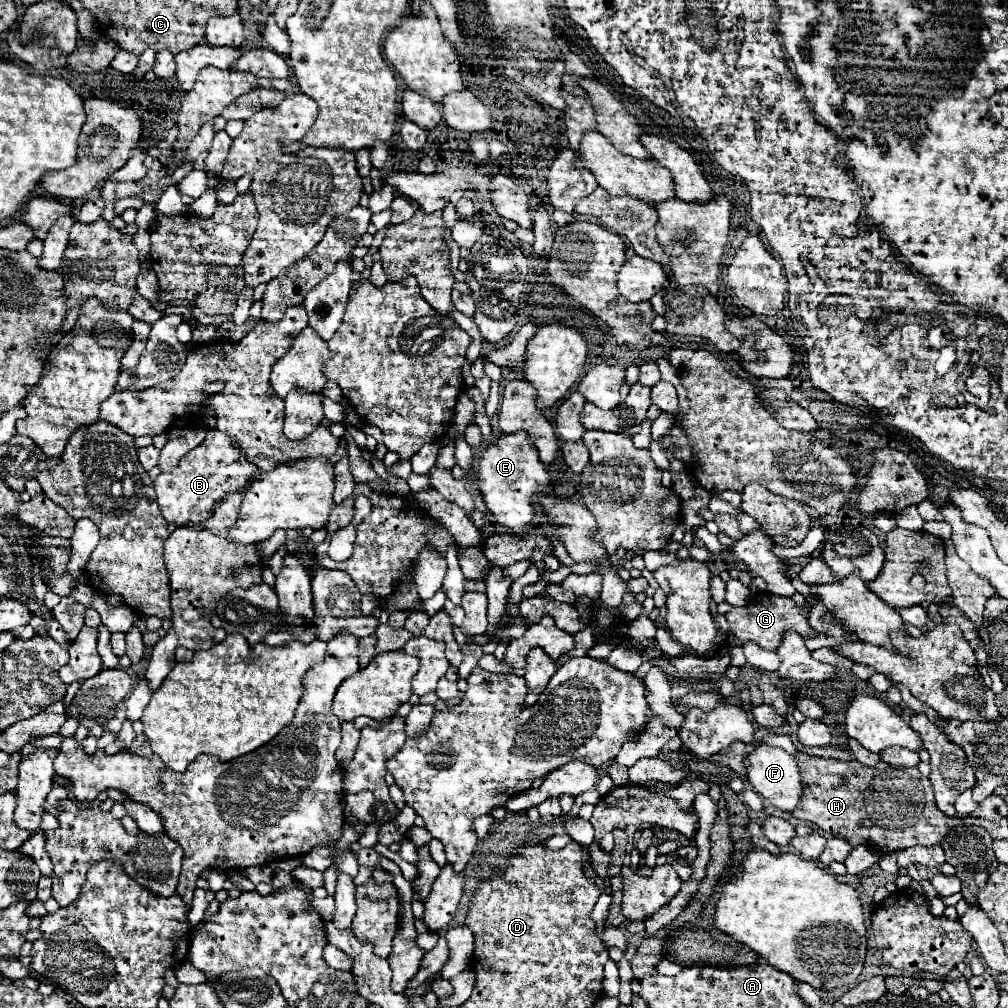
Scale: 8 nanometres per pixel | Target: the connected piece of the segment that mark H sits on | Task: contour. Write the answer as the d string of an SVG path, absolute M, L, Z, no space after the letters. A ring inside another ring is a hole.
M803 751L795 755L801 779L805 779L805 795L801 807L791 811L795 819L809 821L819 829L847 839L851 847L871 847L875 853L887 855L915 845L937 845L945 839L954 817L947 817L935 805L931 783L917 767L893 767L879 761L873 767L855 761L839 761L811 757Z

